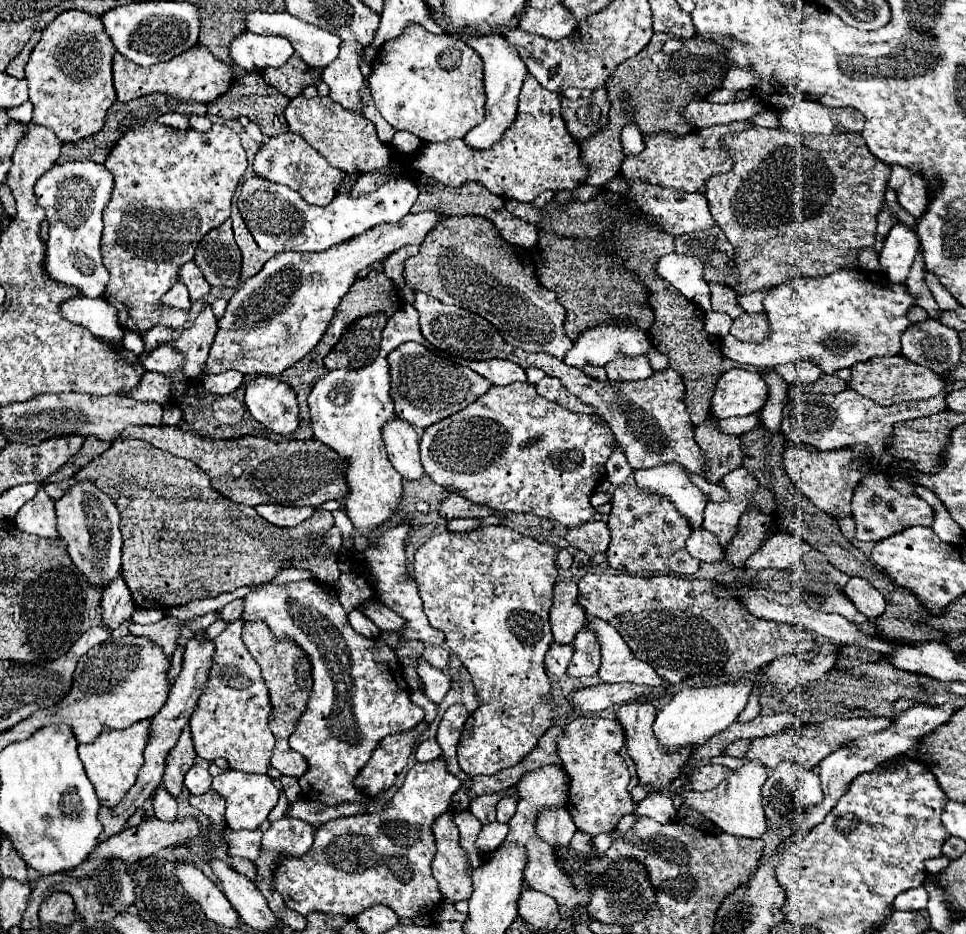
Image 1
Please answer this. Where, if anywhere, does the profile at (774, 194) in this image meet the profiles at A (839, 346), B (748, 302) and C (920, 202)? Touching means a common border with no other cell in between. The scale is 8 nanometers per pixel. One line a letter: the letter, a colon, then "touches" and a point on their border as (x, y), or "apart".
A: touches (816, 277)
B: touches (756, 289)
C: touches (889, 177)

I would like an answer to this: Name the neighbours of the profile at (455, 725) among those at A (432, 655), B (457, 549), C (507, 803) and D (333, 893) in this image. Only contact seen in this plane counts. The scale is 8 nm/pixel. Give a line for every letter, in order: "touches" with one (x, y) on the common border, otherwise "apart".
A: apart
B: touches (458, 761)
C: apart
D: touches (448, 769)

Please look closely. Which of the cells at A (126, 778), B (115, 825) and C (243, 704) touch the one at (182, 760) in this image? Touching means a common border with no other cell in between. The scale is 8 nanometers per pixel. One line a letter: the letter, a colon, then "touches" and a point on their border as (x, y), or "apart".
A: apart
B: touches (169, 753)
C: touches (192, 741)

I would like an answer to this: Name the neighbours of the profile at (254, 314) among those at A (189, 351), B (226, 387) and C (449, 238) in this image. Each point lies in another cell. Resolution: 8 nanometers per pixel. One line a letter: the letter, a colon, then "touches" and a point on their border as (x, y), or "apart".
A: touches (209, 350)
B: touches (223, 371)
C: touches (429, 230)

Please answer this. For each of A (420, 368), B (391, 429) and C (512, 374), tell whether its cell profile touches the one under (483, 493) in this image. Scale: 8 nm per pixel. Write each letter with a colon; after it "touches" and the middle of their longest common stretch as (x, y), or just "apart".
A: touches (459, 410)
B: touches (420, 456)
C: touches (509, 384)

